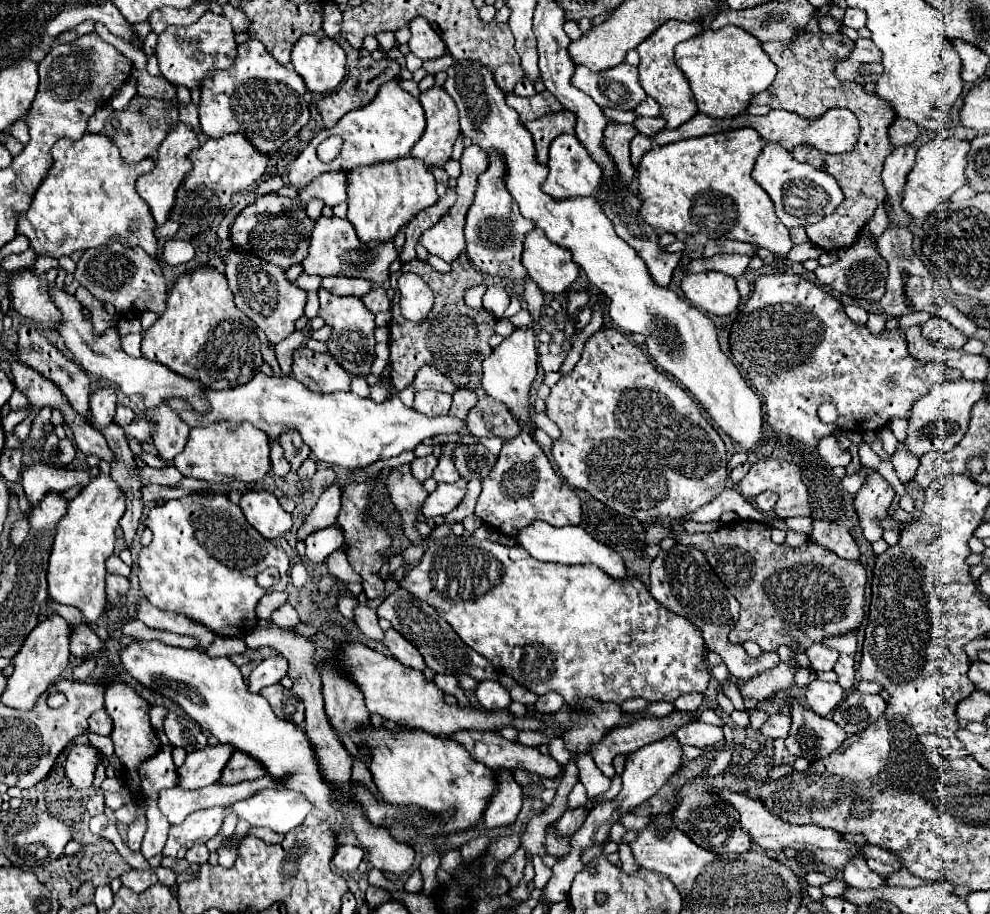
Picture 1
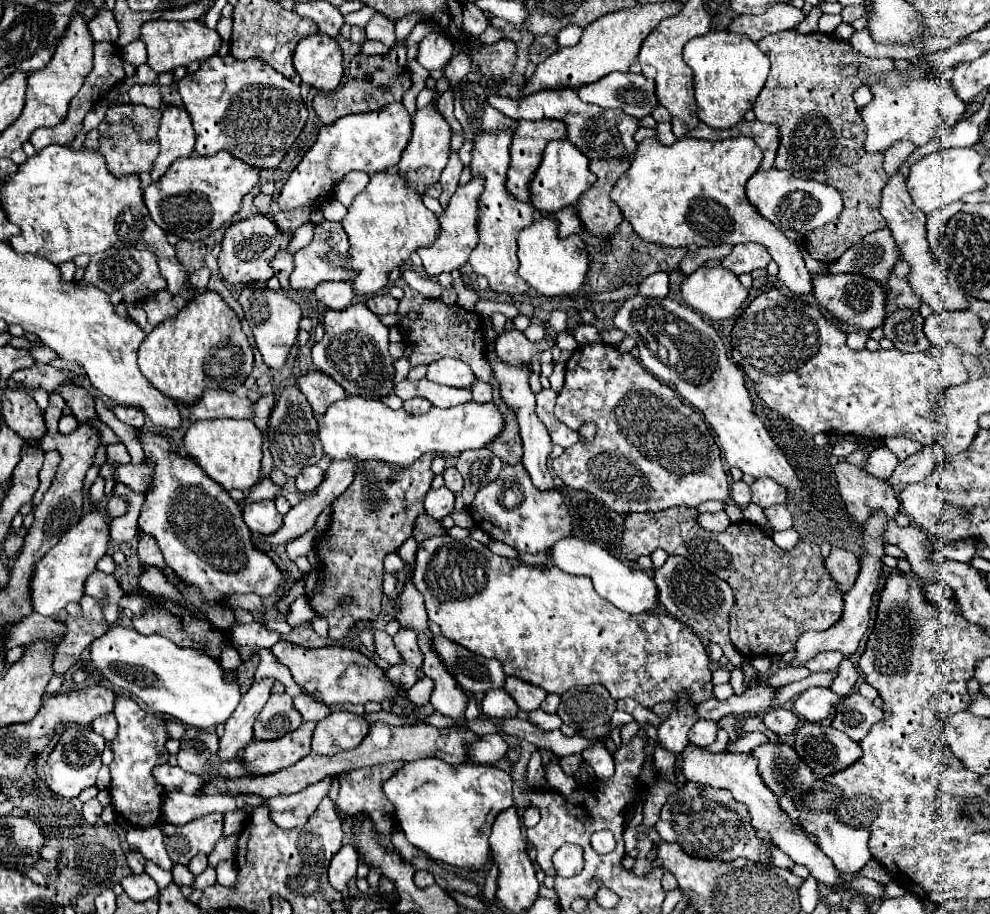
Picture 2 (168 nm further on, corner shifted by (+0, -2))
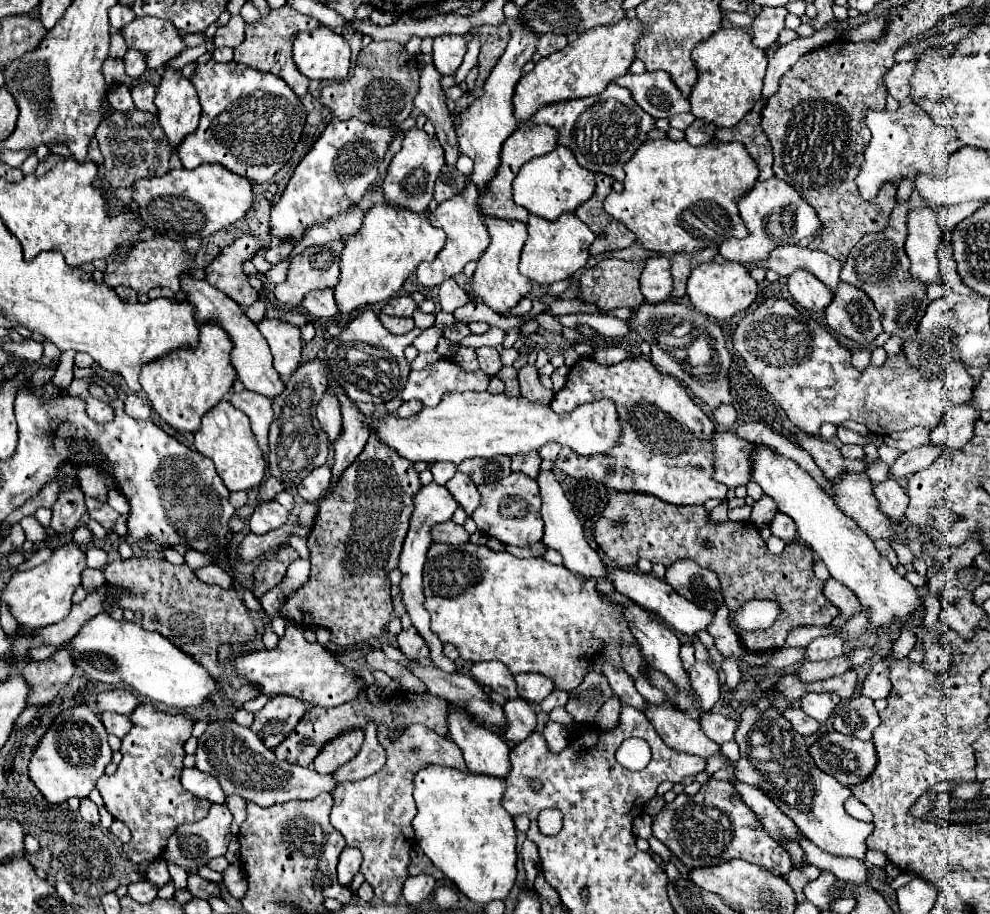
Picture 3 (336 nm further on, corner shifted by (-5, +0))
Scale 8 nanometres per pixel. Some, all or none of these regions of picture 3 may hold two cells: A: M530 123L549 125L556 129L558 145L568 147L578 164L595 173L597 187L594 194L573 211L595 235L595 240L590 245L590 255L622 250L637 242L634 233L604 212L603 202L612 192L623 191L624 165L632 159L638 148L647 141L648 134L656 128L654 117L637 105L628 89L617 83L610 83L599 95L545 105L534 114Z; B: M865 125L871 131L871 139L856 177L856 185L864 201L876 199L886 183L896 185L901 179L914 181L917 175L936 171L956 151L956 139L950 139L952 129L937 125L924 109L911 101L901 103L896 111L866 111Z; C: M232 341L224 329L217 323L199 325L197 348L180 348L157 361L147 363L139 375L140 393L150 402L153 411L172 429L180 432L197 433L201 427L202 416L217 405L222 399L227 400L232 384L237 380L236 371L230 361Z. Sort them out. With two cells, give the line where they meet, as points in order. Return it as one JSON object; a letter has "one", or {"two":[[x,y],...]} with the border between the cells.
{"A":{"two":[[595,174],[600,172],[622,183]]},"B":"one","C":"one"}

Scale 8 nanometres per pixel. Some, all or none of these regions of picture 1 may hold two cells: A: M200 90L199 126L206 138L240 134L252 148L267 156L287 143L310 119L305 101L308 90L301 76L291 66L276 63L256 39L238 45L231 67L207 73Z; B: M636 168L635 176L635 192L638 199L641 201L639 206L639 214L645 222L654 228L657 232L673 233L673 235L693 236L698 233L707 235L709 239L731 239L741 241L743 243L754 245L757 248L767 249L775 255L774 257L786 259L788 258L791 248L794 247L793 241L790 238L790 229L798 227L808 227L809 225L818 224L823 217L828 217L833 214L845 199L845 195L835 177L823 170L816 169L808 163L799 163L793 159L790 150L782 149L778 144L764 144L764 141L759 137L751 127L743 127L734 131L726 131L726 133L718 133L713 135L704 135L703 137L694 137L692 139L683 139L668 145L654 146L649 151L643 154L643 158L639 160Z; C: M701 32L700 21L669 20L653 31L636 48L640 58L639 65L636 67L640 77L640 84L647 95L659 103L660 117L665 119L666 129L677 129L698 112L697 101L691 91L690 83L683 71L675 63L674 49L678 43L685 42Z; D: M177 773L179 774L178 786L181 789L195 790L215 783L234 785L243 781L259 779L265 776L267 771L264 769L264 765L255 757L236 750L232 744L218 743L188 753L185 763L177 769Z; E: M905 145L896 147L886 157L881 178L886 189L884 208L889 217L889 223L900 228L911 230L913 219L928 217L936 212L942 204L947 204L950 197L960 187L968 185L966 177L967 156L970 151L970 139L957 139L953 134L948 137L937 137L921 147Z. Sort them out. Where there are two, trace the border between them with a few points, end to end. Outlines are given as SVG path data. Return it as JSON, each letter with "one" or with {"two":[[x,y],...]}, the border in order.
{"A":"one","B":{"two":[[764,144],[760,155],[752,166],[750,176],[770,198],[776,216],[789,230]]},"C":"one","D":{"two":[[236,750],[222,769],[218,782]]},"E":{"two":[[917,148],[914,156],[915,162],[906,176],[901,198],[901,205],[913,218]]}}

